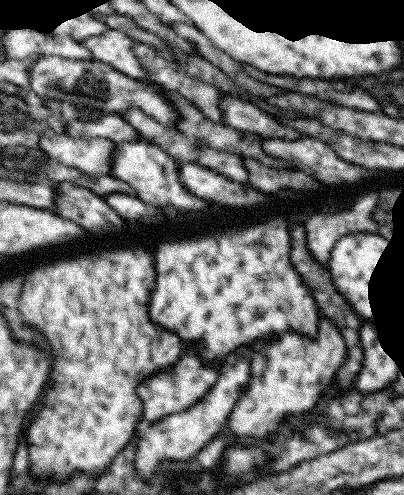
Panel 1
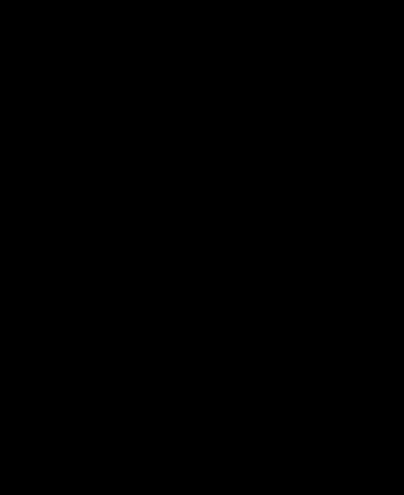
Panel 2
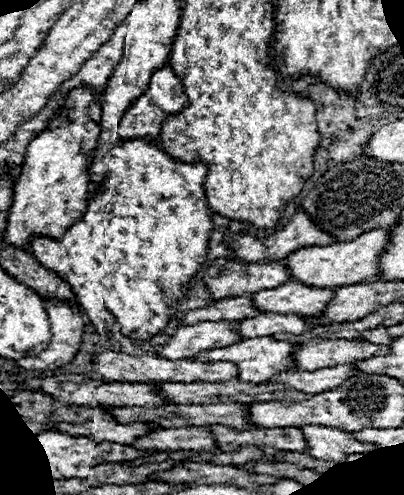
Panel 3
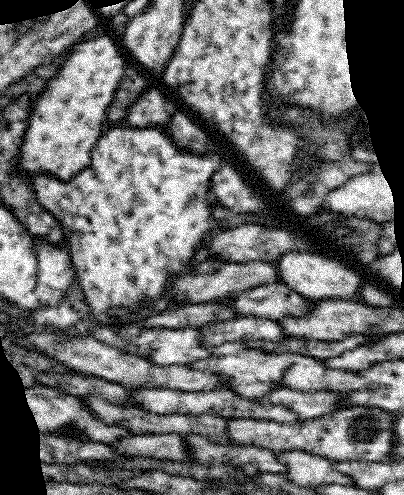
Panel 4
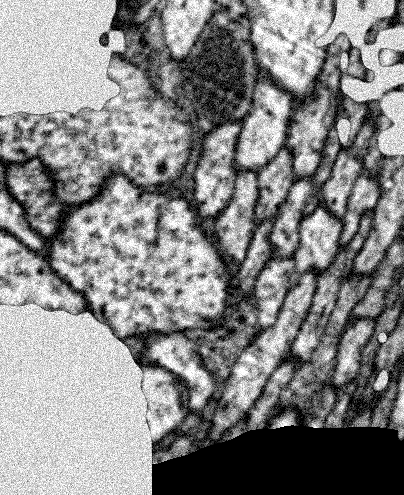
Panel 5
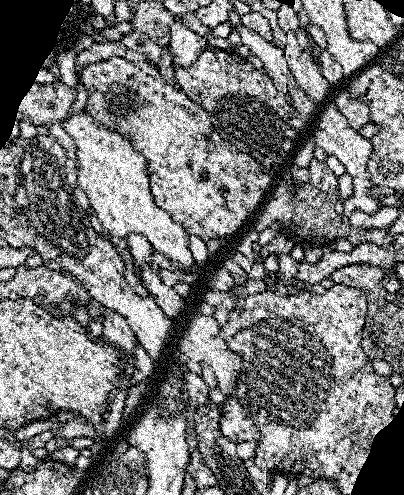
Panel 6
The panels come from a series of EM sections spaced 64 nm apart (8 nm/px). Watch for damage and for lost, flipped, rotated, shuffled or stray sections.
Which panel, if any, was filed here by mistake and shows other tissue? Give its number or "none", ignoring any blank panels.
6

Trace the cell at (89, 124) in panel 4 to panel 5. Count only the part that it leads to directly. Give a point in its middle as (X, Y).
(19, 287)

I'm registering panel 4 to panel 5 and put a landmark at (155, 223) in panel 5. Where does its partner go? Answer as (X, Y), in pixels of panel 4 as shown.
(173, 210)

